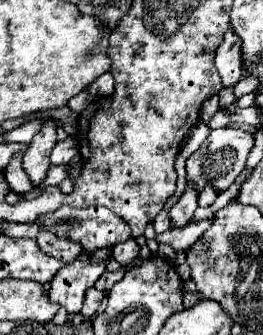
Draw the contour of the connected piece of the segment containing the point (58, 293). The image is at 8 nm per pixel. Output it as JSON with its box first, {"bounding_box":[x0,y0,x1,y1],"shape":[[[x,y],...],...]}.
{"bounding_box":[51,252,109,314],"shape":[[[81,252],[75,260],[67,262],[51,280],[51,302],[57,302],[59,306],[67,308],[69,314],[79,312],[85,292],[99,280],[107,264],[109,258],[95,262],[89,252]]]}

